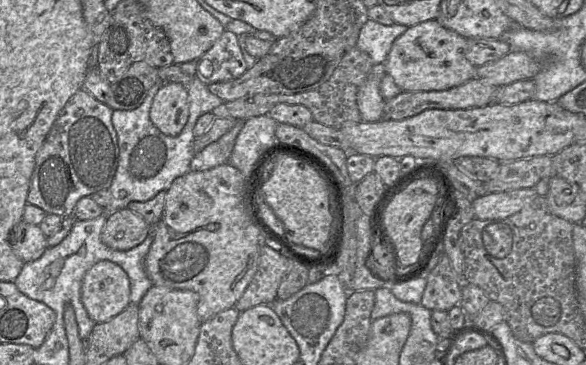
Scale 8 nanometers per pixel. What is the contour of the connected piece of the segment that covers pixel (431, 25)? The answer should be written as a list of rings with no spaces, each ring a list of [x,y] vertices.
[[[436,19],[428,20],[412,27],[395,40],[387,60],[384,72],[389,74],[402,91],[441,91],[459,86],[476,76],[477,67],[466,58],[467,39],[458,33],[446,29]]]

